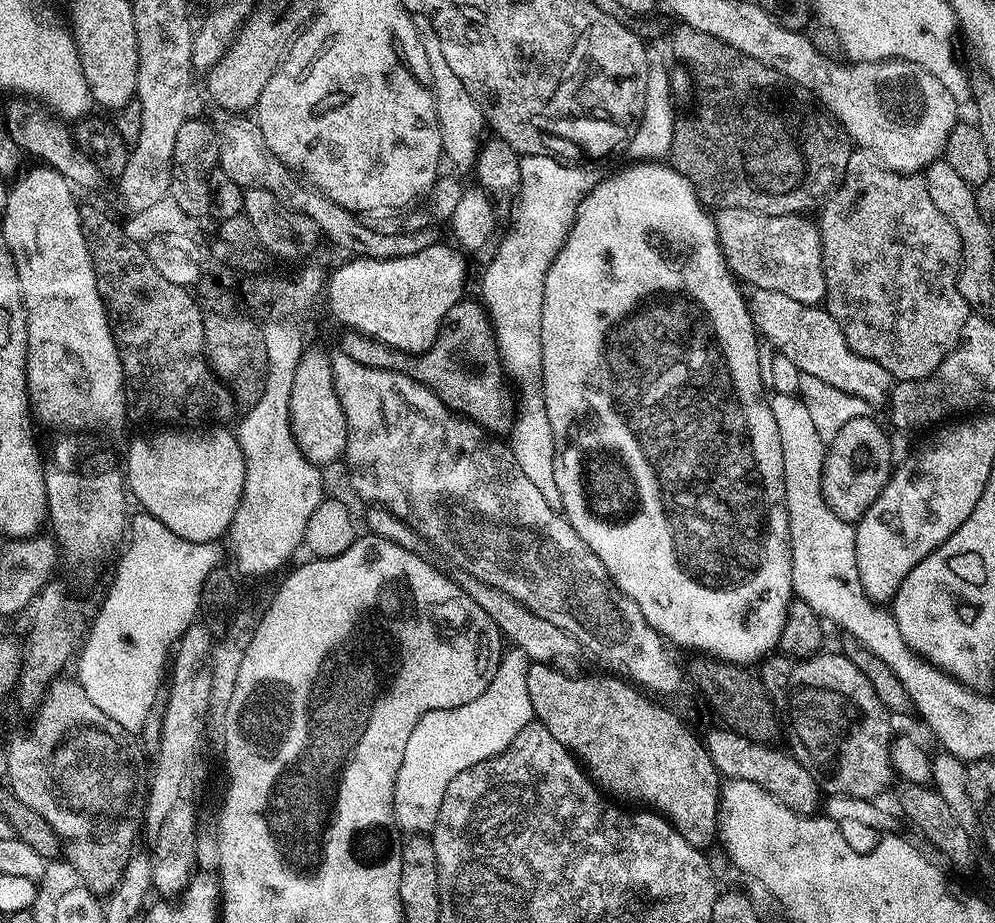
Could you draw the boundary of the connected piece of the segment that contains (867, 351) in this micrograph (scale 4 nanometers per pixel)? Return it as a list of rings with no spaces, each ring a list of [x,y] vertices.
[[[860,150],[853,151],[852,157],[848,159],[844,175],[840,177],[840,183],[836,185],[831,195],[823,201],[819,212],[818,227],[820,229],[820,241],[822,242],[824,277],[828,287],[826,311],[832,315],[834,322],[838,322],[848,345],[858,354],[862,354],[862,358],[870,358],[874,362],[878,362],[878,366],[882,366],[882,370],[891,374],[893,381],[925,380],[927,376],[931,376],[934,370],[938,370],[940,363],[956,349],[960,342],[962,326],[968,321],[970,315],[970,305],[962,298],[962,294],[958,294],[958,274],[960,273],[958,230],[944,217],[942,210],[938,210],[938,206],[934,206],[923,175],[896,172],[893,168],[885,168],[871,155]]]

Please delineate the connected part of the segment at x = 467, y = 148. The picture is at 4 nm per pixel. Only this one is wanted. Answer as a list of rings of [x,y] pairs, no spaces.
[[[425,45],[424,62],[428,66],[430,78],[430,86],[435,97],[435,108],[438,114],[438,122],[440,128],[440,137],[442,138],[442,146],[445,159],[448,159],[460,169],[468,171],[475,165],[476,156],[478,154],[480,144],[480,130],[484,128],[483,113],[480,108],[470,98],[469,92],[466,90],[458,76],[454,74],[454,70],[446,63],[446,56],[443,49],[433,45]]]

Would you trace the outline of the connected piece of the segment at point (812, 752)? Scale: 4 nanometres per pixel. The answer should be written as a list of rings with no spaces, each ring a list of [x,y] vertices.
[[[821,650],[811,656],[805,656],[803,658],[783,654],[772,654],[769,655],[759,667],[761,667],[758,668],[760,682],[763,684],[764,692],[768,695],[773,708],[782,710],[782,708],[788,707],[786,736],[788,732],[789,746],[787,745],[787,747],[790,749],[790,754],[798,763],[804,764],[806,770],[810,770],[810,778],[814,778],[814,782],[820,788],[821,793],[827,794],[828,796],[853,796],[854,798],[862,798],[863,800],[872,800],[876,798],[876,795],[878,795],[891,780],[894,780],[892,763],[888,761],[888,746],[890,743],[890,735],[888,736],[889,713],[886,711],[883,702],[874,694],[874,690],[866,678],[866,674],[862,674],[862,670],[858,670],[858,666],[854,666],[854,662],[850,662],[850,658],[846,658],[836,650],[833,650],[833,652]]]

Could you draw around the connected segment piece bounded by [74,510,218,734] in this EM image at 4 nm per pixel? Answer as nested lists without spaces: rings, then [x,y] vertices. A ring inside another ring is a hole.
[[[143,510],[137,511],[130,524],[128,549],[116,564],[116,577],[107,585],[107,593],[99,611],[90,621],[90,627],[78,649],[75,679],[82,686],[86,698],[106,714],[122,730],[129,734],[143,733],[146,718],[153,704],[157,703],[156,691],[160,679],[166,676],[166,652],[164,647],[175,645],[181,634],[197,619],[200,612],[200,591],[206,574],[217,567],[212,557],[213,545],[186,541],[174,535],[166,526]]]

